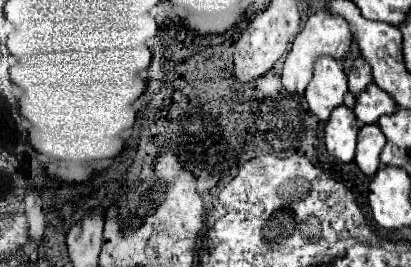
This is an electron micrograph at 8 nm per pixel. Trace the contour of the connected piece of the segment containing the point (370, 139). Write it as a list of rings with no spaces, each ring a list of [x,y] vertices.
[[[376,123],[360,127],[354,161],[364,175],[372,177],[380,169],[380,151],[384,149],[384,143],[386,143],[384,133]]]

